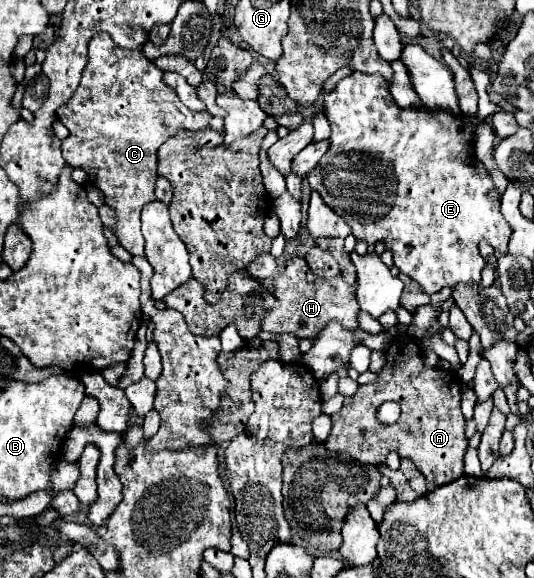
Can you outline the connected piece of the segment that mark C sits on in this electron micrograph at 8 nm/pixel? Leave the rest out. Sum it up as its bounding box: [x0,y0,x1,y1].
[58,32,210,256]

